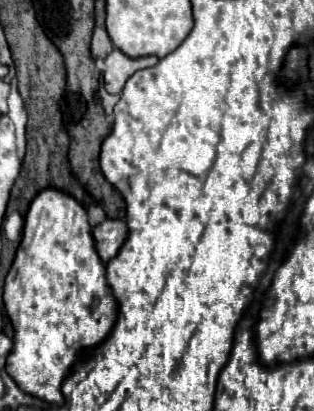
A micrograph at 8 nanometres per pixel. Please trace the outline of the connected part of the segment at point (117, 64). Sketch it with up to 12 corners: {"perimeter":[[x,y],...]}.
{"perimeter":[[119,49],[105,57],[105,89],[119,95],[127,77],[157,57],[131,59]]}

